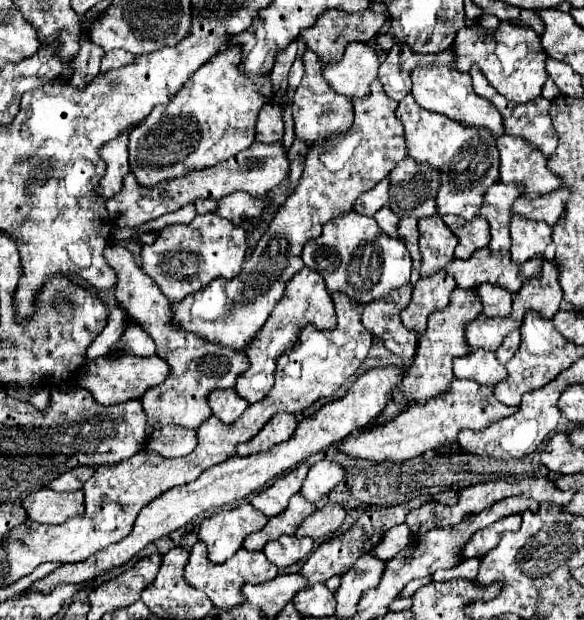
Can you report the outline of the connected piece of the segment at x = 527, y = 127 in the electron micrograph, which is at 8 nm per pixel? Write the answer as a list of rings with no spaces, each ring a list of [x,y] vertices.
[[[472,68],[470,70],[470,76],[472,76],[472,86],[474,86],[474,92],[482,98],[488,98],[496,110],[500,112],[502,116],[502,124],[504,124],[504,134],[510,134],[510,136],[520,136],[520,138],[526,138],[528,142],[532,142],[536,148],[540,148],[546,156],[550,156],[556,146],[558,146],[558,134],[554,134],[554,126],[552,126],[552,118],[550,118],[550,100],[538,96],[534,98],[534,102],[526,102],[526,104],[516,104],[516,102],[510,102],[506,100],[502,94],[498,94],[490,82],[484,78],[482,72],[478,72],[478,68]]]

